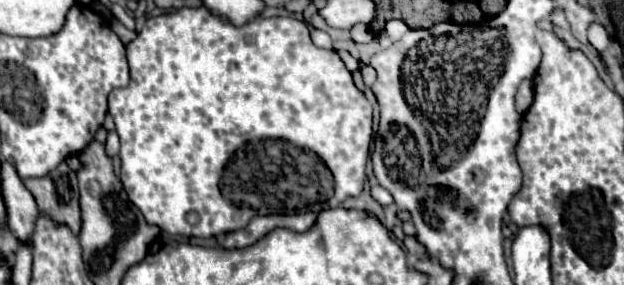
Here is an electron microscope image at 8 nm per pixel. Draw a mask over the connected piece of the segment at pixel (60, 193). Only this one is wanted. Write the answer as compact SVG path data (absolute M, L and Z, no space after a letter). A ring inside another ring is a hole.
M61 163L55 171L39 179L25 179L25 187L33 193L39 211L51 215L51 219L67 223L75 233L81 229L79 189L77 175L67 163Z

